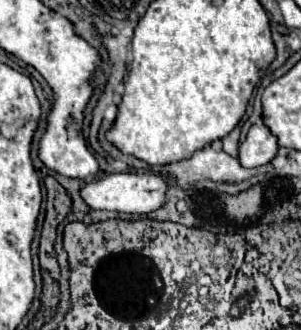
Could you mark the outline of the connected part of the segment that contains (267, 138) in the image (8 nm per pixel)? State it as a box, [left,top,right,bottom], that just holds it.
[238,124,278,168]

